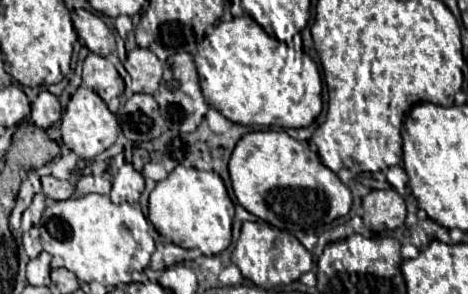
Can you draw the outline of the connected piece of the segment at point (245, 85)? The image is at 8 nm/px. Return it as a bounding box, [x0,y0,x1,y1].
[197,16,321,128]

